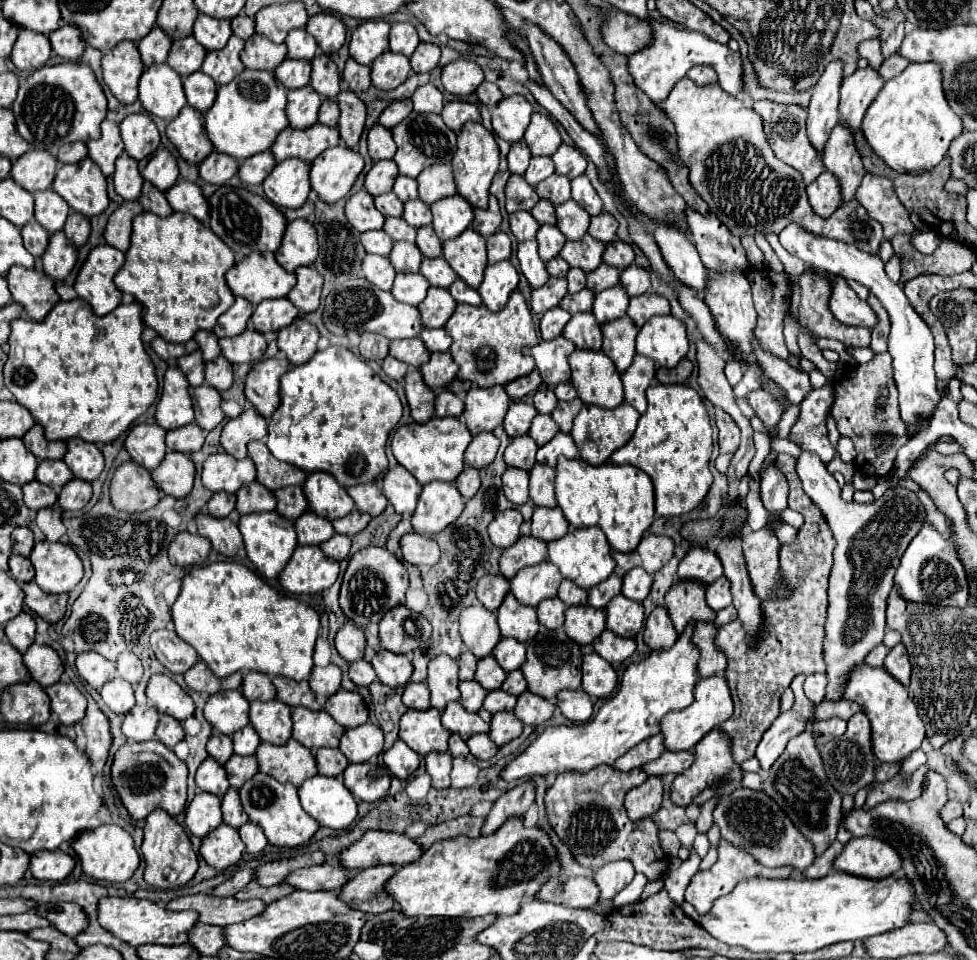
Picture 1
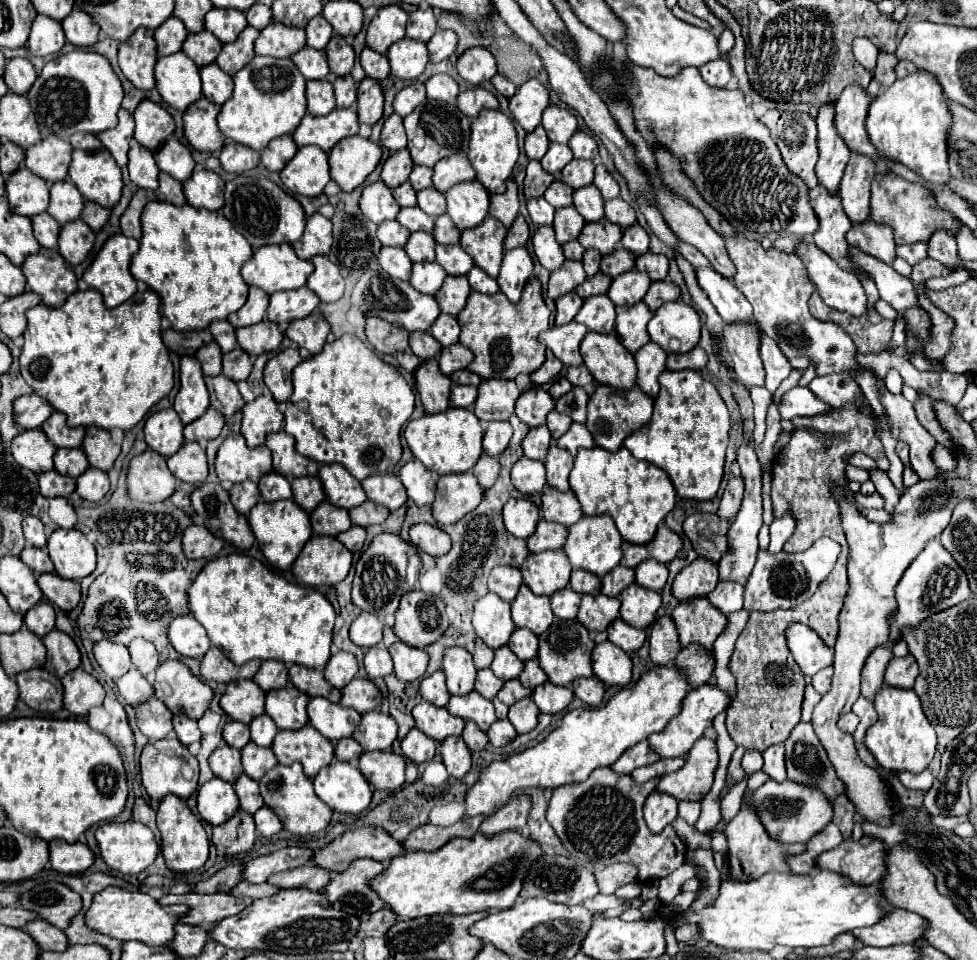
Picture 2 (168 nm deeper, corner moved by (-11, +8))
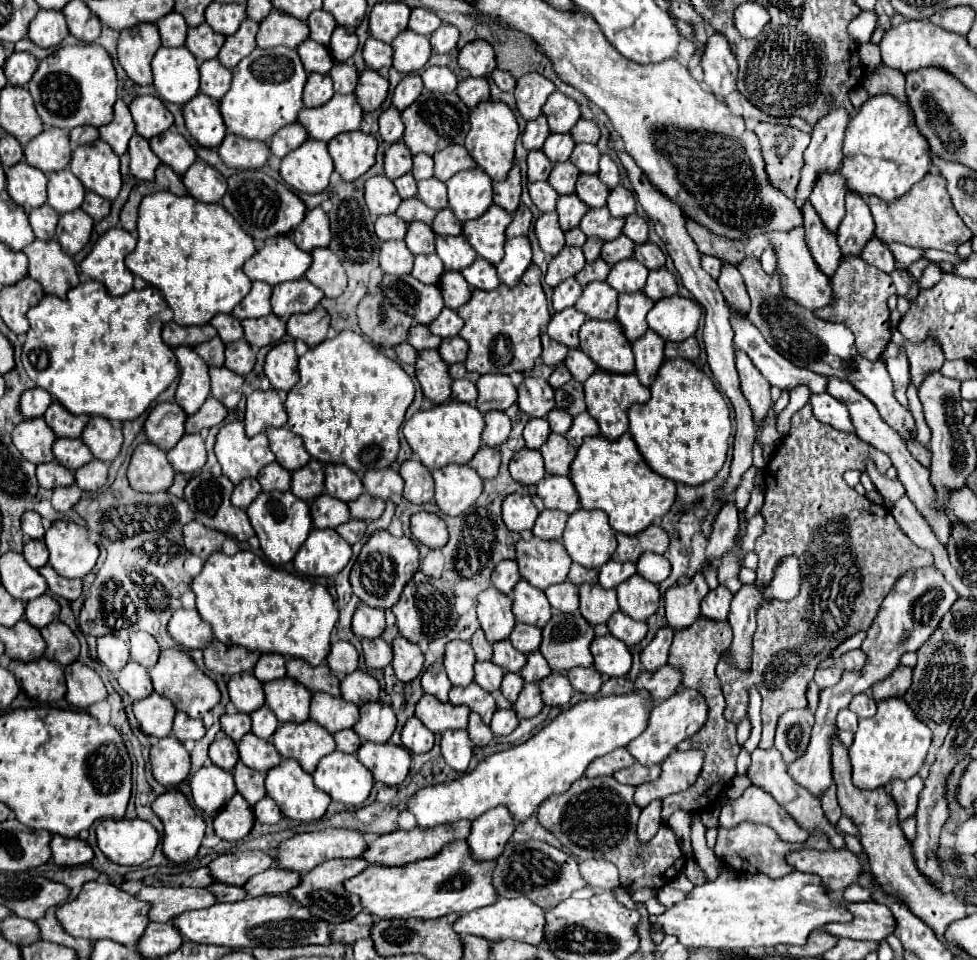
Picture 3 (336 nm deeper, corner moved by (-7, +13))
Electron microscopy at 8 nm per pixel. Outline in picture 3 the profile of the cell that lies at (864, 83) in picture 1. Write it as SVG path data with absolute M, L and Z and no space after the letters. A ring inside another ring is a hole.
M844 107L832 109L824 115L812 131L812 141L804 153L804 169L798 185L796 205L804 205L812 191L812 181L822 171L836 171L844 161L844 133L850 123L850 113Z

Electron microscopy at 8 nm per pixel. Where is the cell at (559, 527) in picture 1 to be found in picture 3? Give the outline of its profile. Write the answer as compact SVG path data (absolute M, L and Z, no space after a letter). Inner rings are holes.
M546 475L538 483L538 497L542 499L546 509L558 509L558 511L564 511L568 515L580 507L578 493L574 491L570 477Z

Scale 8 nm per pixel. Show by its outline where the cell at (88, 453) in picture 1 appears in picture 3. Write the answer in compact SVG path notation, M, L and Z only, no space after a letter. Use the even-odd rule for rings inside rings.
M90 417L80 439L92 451L94 459L112 463L122 445L122 431L104 417Z

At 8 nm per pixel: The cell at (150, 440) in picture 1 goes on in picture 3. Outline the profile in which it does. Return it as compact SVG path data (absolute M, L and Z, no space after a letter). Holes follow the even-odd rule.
M158 403L148 415L144 431L150 443L170 451L184 435L184 421L186 413L176 403Z

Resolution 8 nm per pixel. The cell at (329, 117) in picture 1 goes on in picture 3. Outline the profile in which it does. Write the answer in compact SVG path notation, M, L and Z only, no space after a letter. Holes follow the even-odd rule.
M334 63L334 67L328 73L334 81L334 91L336 93L352 93L356 83L358 83L358 73L352 63Z

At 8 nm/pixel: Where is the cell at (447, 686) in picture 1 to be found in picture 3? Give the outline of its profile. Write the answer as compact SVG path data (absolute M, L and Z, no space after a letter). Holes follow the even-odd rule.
M450 641L444 653L444 667L448 679L456 687L468 687L474 679L474 651L468 641Z

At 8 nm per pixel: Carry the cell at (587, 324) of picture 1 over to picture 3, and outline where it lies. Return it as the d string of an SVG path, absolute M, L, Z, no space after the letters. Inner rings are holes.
M596 281L584 287L582 297L576 301L576 309L584 313L588 319L614 321L618 309L616 301L618 301L618 293L606 281Z

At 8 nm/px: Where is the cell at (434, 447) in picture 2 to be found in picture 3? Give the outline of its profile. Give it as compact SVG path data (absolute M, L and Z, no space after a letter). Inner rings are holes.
M448 401L442 405L436 405L428 411L414 413L402 427L402 433L412 447L412 451L420 457L422 465L430 471L442 469L446 465L466 465L474 453L480 449L480 433L484 429L484 417L482 413L470 405L470 403L456 403Z

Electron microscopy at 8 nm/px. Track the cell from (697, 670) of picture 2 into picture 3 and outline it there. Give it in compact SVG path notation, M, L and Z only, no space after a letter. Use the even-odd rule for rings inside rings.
M668 663L652 673L642 671L636 679L636 689L648 689L652 693L652 701L668 699L672 693L676 693L680 685L682 685L682 671Z

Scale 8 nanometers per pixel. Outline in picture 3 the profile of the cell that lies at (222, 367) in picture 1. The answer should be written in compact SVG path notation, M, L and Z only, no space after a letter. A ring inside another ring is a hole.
M240 339L226 347L226 363L224 363L226 369L232 369L238 375L246 375L252 371L254 363L256 363L256 355L248 345L248 341Z

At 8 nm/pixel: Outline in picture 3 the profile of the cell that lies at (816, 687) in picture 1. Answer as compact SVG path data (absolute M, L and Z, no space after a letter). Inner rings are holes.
M826 667L826 669L816 669L814 673L814 681L820 689L826 689L826 687L832 687L840 681L842 677L842 671L838 667Z

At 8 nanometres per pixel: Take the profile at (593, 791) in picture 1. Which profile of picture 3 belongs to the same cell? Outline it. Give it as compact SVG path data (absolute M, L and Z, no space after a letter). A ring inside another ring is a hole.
M584 775L580 781L574 781L566 793L552 795L538 807L540 825L552 831L562 847L578 857L578 861L606 859L618 865L620 885L628 893L642 887L660 889L672 881L686 863L678 839L668 825L662 825L662 835L654 835L648 843L638 841L636 819L640 807L634 803L634 791L636 787L618 783L614 777L590 779Z

